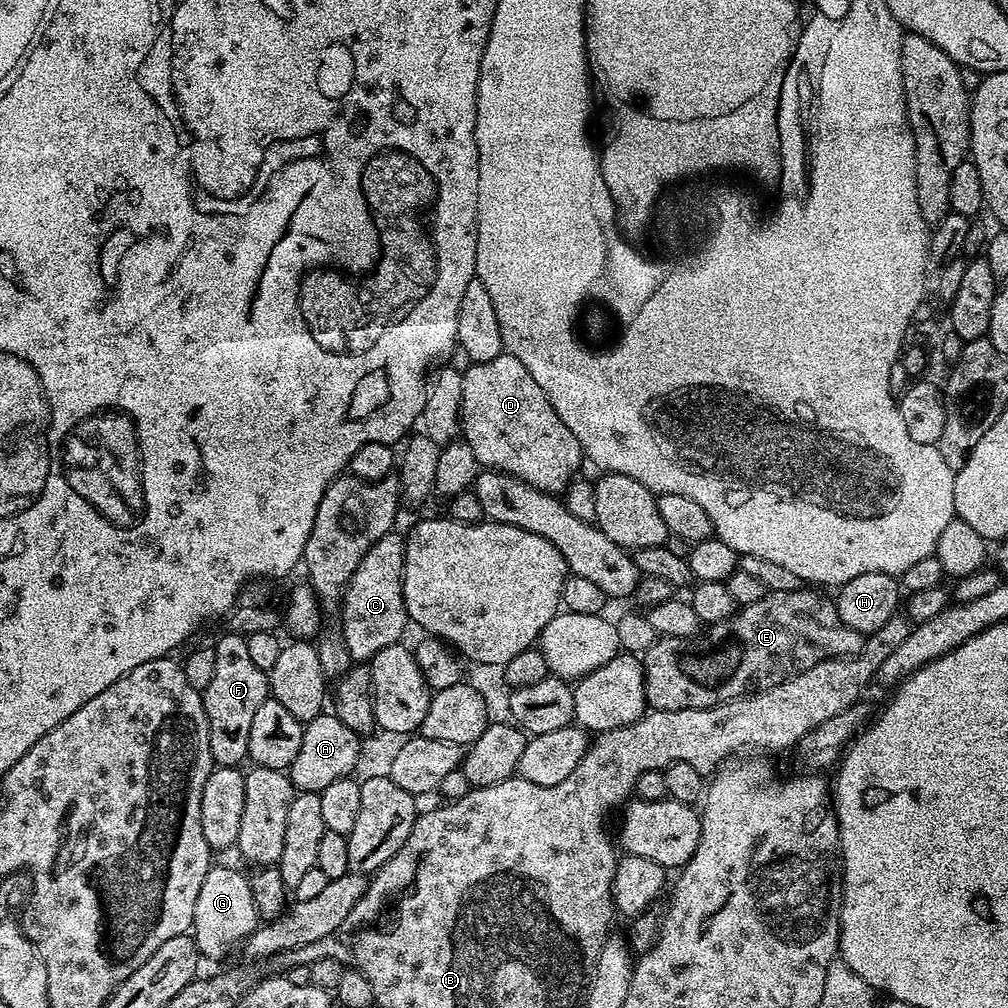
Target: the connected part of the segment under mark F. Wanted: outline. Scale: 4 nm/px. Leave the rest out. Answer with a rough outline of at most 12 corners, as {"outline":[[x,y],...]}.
{"outline":[[240,634],[215,641],[202,693],[210,754],[248,760],[254,713],[270,696]]}

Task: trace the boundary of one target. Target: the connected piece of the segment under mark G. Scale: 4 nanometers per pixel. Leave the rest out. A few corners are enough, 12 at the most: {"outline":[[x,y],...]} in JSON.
{"outline":[[209,867],[190,929],[220,960],[258,926],[247,875]]}

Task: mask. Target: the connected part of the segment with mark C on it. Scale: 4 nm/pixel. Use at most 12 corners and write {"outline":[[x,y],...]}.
{"outline":[[386,533],[344,589],[340,628],[368,662],[409,627],[404,541]]}

